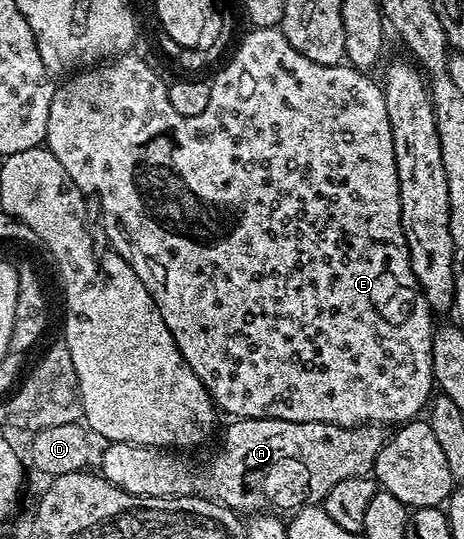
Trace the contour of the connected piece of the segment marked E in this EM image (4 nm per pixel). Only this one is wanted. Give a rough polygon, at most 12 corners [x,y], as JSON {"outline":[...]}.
{"outline":[[252,27],[194,117],[55,88],[213,404],[434,391],[384,88]]}

